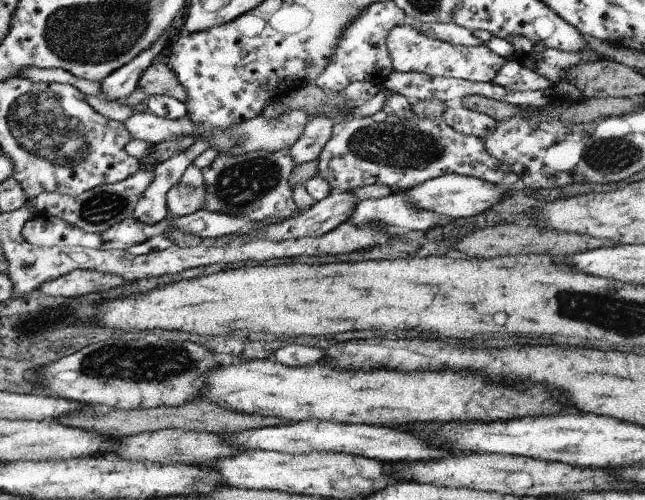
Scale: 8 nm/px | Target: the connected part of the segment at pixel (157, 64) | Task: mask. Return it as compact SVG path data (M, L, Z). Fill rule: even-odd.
M158 58L152 63L152 66L144 70L144 74L138 81L138 88L148 97L166 95L180 102L186 102L184 86L178 82L176 73L162 58Z

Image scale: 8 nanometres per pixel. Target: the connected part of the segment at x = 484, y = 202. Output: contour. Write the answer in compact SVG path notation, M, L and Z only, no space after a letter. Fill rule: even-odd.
M458 173L445 174L440 178L427 180L406 192L401 192L406 198L410 198L410 202L418 208L418 210L428 210L428 212L438 212L438 214L446 214L455 218L467 218L468 216L476 216L484 214L490 210L494 204L498 204L506 192L500 193L496 184L490 184L486 180L472 178Z

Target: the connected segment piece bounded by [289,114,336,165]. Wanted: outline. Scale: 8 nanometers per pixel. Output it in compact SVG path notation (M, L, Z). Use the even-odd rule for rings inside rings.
M320 114L308 119L302 131L302 136L292 148L289 148L290 156L294 158L296 165L306 164L318 158L324 145L332 136L332 129L335 123L328 116L320 116Z

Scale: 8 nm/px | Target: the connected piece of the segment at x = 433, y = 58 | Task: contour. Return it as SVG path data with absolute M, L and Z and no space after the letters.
M411 25L394 26L388 33L387 49L392 59L393 70L407 73L417 72L431 74L436 77L454 77L474 82L492 82L498 70L506 64L506 60L494 54L487 46L453 45L442 38L434 39L422 34Z

